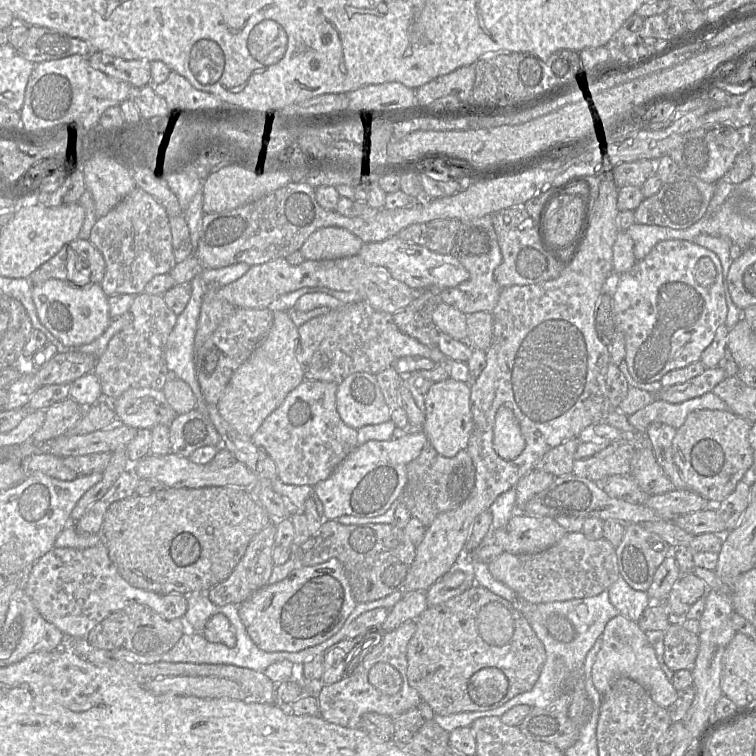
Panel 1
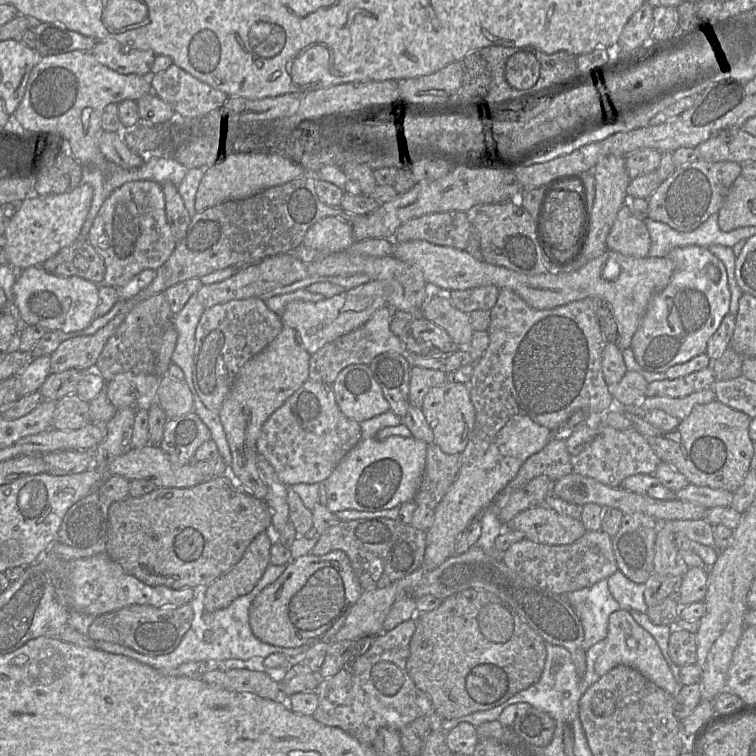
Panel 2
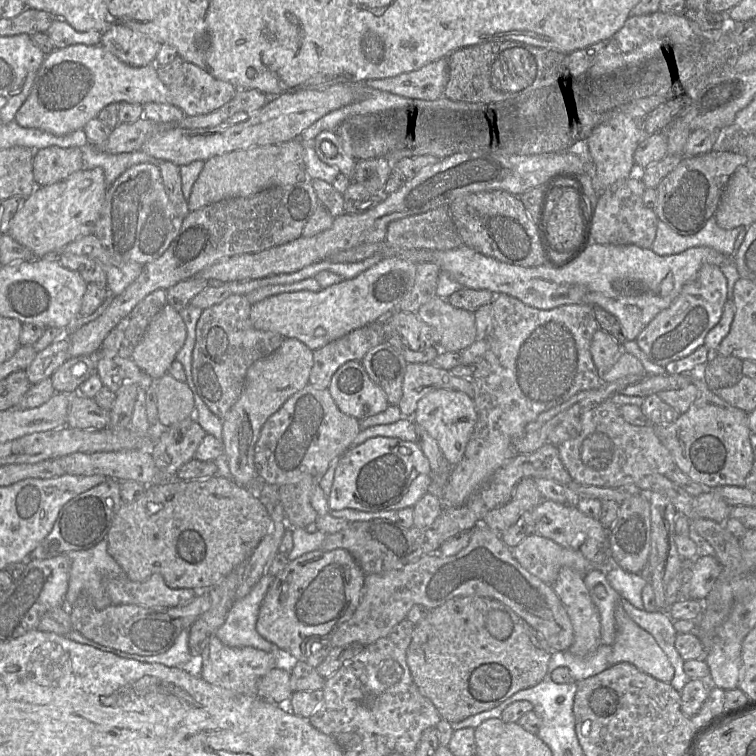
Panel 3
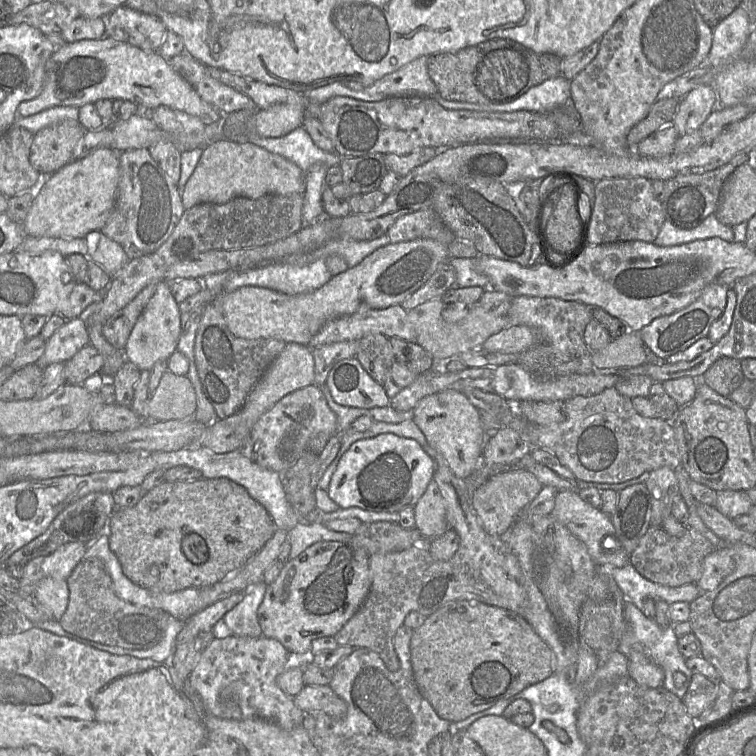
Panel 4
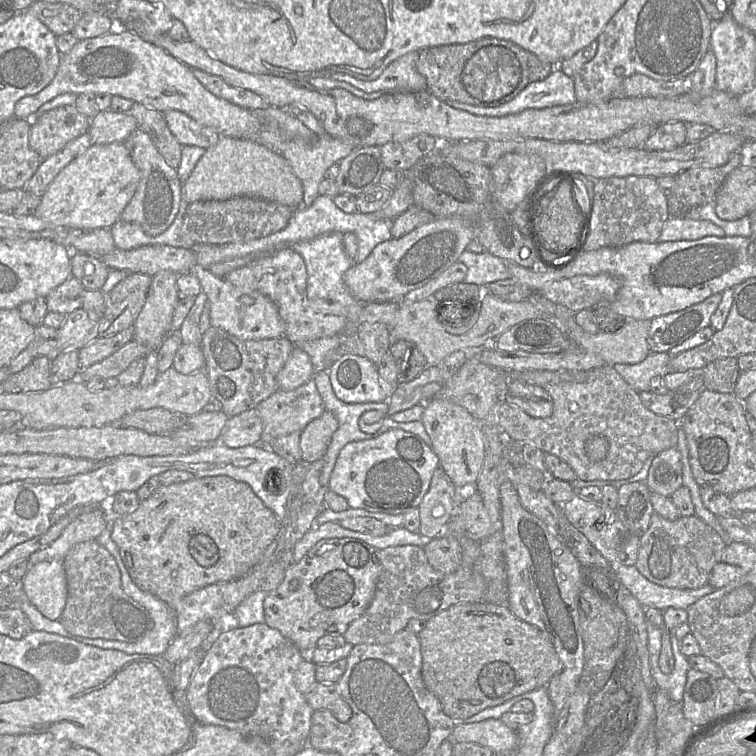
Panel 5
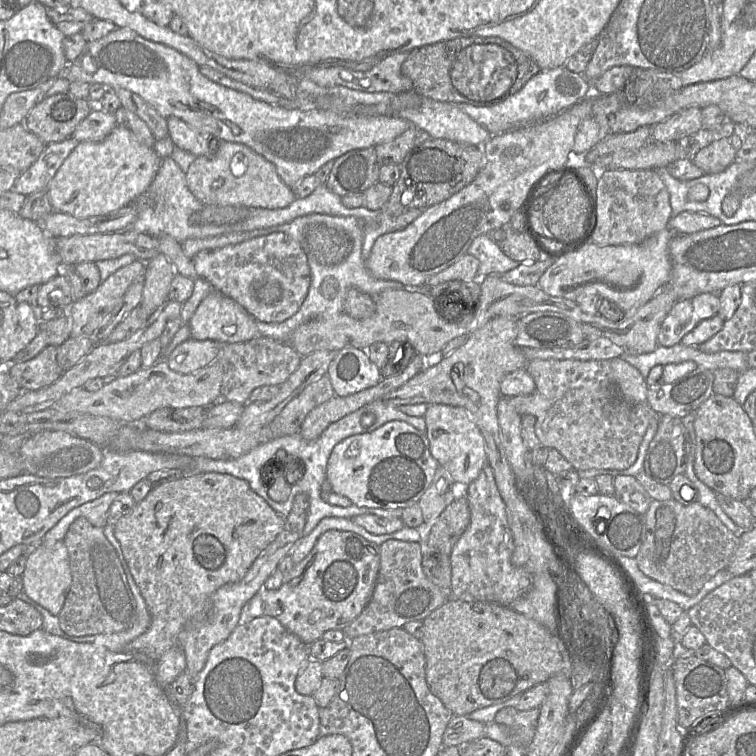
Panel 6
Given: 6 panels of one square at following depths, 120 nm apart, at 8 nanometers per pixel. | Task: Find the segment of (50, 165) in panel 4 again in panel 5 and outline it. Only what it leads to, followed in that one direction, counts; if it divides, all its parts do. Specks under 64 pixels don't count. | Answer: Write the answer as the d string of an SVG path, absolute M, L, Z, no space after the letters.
M75 105L57 107L33 117L29 145L43 160L87 133L89 126L90 118L78 112Z

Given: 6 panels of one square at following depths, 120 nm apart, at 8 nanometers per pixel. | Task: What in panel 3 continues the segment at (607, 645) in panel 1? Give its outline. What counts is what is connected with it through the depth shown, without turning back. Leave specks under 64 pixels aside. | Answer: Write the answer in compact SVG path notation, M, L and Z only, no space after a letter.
M619 604L614 610L616 637L609 665L627 662L662 682L670 683L674 668L654 637L636 624Z

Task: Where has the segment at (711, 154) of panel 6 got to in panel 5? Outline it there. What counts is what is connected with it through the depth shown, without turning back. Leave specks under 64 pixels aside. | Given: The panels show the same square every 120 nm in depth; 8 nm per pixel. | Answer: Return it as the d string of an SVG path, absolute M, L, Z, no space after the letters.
M740 152L732 155L730 160L720 167L693 167L675 176L675 186L668 197L670 217L687 217L687 214L711 202L726 177L741 165Z

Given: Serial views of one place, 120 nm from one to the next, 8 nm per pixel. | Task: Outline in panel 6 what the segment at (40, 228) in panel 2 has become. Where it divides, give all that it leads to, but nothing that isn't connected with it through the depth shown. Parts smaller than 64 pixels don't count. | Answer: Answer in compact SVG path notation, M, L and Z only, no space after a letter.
M115 126L103 140L79 142L48 186L53 211L83 219L119 210L134 201L152 183L162 157L137 140L131 131Z

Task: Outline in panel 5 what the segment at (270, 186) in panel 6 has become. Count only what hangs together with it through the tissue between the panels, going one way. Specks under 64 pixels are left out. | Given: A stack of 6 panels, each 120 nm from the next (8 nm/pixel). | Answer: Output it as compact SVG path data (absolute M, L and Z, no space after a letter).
M221 136L215 145L204 151L196 163L188 179L182 185L182 197L191 203L229 200L241 196L298 208L302 206L303 186L281 155L250 139Z

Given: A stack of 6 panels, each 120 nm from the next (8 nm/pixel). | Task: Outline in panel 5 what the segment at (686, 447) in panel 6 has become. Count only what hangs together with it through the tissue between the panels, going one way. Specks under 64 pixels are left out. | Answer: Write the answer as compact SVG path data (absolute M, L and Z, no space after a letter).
M677 447L657 454L651 463L646 484L650 492L671 497L683 485L681 455Z

